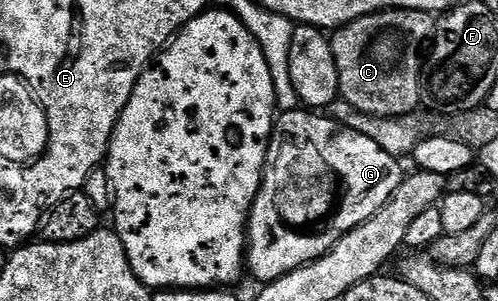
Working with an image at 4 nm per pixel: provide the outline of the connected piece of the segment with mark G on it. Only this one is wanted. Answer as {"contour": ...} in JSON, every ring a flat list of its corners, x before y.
{"contour":[[307,108,289,110,285,112,285,120,289,120,289,124,285,120,277,120,277,125,287,136,314,136,318,130,323,137,323,150,327,145,331,148,329,152,337,152,337,168,345,176,345,184,347,184,345,208,343,208,341,216,337,218,337,222,333,224,333,230,327,232,327,236,307,240,307,238,295,238,295,236,283,238,281,232,265,232,265,222,267,222,265,218,269,212,267,212,267,204,261,202,261,220,255,220,257,226,253,224,253,242,247,242,245,251,245,262,249,267,249,274,252,274,259,284,277,280,281,276,301,268,305,263,315,262,329,253,337,244,337,240,341,240,341,236,353,232,353,228,357,228,362,222,375,215,390,200,393,192,397,192,401,180,405,177,404,163,400,159,394,158,389,152,385,152,385,148,373,144,373,140,369,140,369,136,361,136,346,128,340,129,338,131,340,134,334,136,335,130,337,131,334,121,326,120,327,122,323,122,317,127,314,117,316,118,316,115]]}

